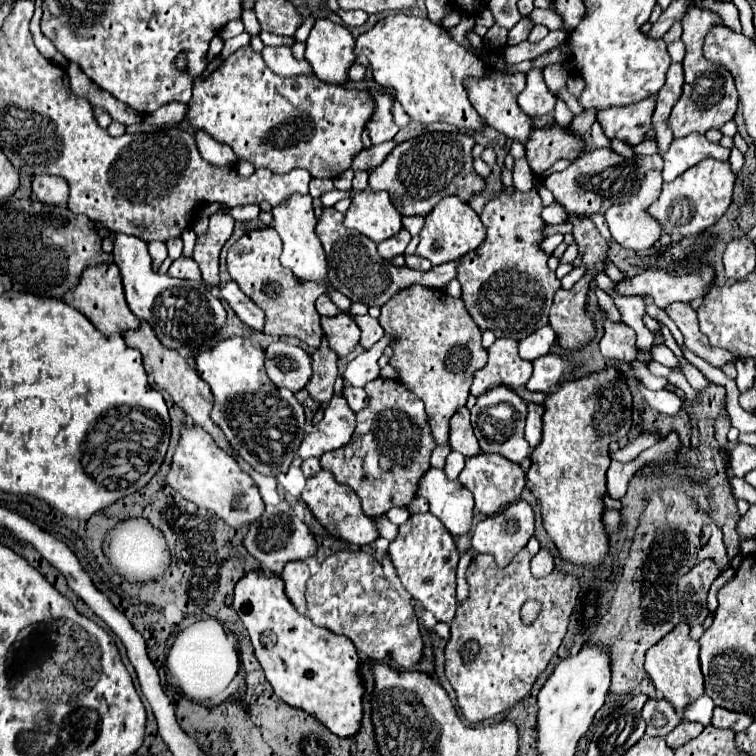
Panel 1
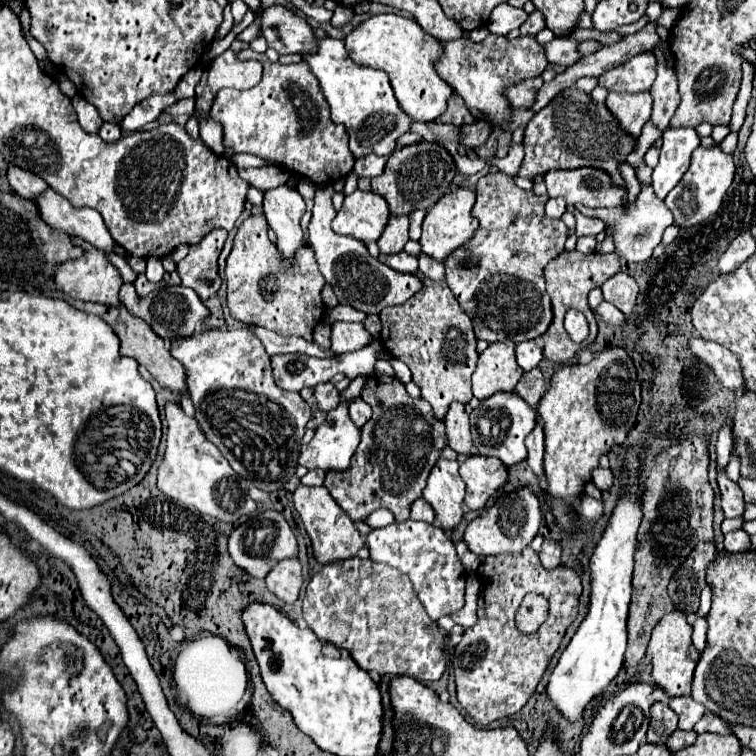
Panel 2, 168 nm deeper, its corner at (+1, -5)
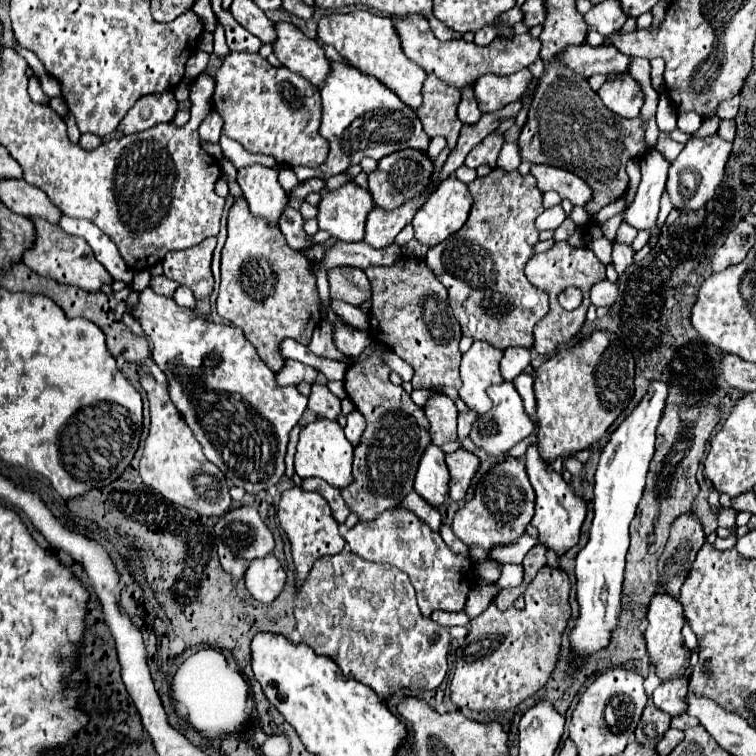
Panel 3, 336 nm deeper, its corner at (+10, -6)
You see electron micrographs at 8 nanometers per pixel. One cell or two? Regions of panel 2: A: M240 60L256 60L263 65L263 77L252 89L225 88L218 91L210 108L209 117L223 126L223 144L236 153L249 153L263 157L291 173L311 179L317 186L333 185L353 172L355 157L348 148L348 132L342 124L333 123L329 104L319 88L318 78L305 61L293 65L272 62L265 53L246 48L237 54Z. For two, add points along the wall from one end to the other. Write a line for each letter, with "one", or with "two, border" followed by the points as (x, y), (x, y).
A: one

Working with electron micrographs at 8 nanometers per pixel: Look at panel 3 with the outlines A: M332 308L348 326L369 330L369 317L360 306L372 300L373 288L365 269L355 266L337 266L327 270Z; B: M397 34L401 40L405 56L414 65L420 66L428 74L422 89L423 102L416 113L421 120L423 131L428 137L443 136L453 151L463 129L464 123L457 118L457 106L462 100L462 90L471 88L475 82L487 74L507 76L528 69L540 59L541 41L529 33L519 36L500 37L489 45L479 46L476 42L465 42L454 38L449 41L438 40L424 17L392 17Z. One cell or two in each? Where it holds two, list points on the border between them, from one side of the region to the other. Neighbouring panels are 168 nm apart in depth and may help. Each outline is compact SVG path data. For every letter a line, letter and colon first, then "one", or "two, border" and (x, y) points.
A: two, border (332, 301), (334, 299), (342, 300), (359, 307)
B: two, border (428, 75), (433, 74), (461, 91)

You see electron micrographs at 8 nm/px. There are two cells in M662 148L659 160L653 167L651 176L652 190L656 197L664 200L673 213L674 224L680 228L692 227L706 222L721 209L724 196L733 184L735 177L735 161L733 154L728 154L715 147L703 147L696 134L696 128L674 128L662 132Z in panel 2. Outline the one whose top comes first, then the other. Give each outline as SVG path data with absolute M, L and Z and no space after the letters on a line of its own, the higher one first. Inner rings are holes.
M668 126L661 138L662 148L658 163L653 167L651 185L656 197L663 200L686 173L692 153L701 144L701 137L696 134L696 128Z
M700 145L699 148L696 148L691 155L690 166L688 166L686 173L678 185L669 191L666 199L663 199L670 212L673 213L674 224L680 228L692 227L715 216L721 209L724 196L733 184L734 177L733 154L725 153L721 149L721 145L715 147Z

